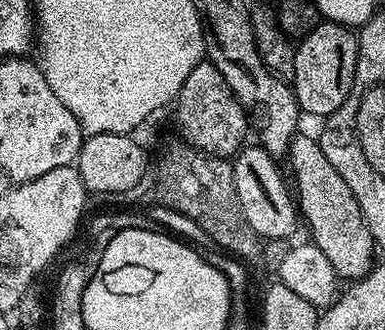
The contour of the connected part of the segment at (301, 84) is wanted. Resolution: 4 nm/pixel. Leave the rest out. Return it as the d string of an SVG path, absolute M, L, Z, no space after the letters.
M323 22L302 40L296 41L295 74L291 81L297 105L306 117L330 116L349 96L354 95L355 62L357 61L357 32L343 24Z

